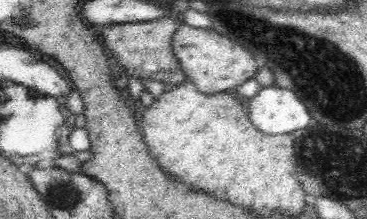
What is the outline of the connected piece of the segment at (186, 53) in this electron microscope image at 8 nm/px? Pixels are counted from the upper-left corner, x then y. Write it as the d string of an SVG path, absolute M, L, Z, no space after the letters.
M186 24L178 26L171 48L186 81L194 83L205 95L233 92L238 86L253 78L258 70L256 60L246 48L208 28L195 28Z

